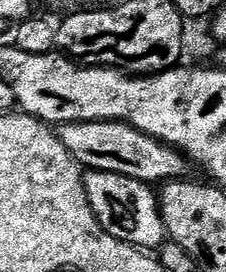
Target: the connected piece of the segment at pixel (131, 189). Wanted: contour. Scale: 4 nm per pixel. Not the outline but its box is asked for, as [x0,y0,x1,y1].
[84,171,166,249]

